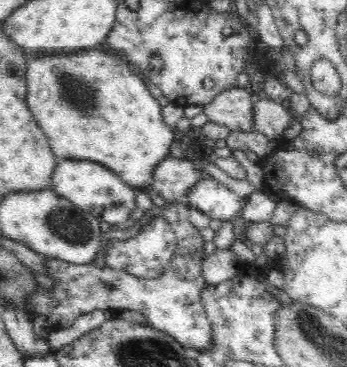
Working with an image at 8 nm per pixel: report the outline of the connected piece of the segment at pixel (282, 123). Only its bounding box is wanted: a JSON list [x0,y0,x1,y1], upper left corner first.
[253,99,295,143]

